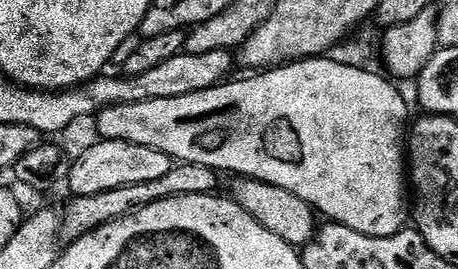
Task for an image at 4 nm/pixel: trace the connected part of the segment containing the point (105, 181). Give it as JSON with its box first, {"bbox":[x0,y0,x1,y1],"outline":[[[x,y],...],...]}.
{"bbox":[68,139,175,196],"outline":[[[99,139],[98,144],[86,148],[77,157],[73,157],[70,166],[68,188],[74,196],[104,194],[104,190],[120,190],[120,186],[136,186],[136,182],[152,182],[155,178],[164,178],[172,170],[175,160],[152,146],[136,146],[132,142]]]}

